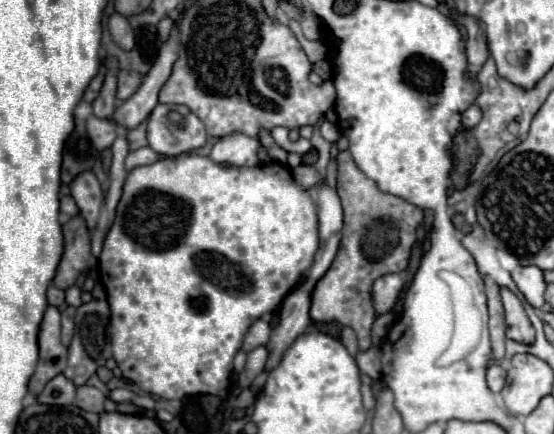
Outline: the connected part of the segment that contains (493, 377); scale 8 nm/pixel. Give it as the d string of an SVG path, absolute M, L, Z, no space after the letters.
M492 364L488 368L488 374L486 374L486 380L488 380L488 388L498 394L504 386L504 380L506 380L506 370L500 366L500 364Z

